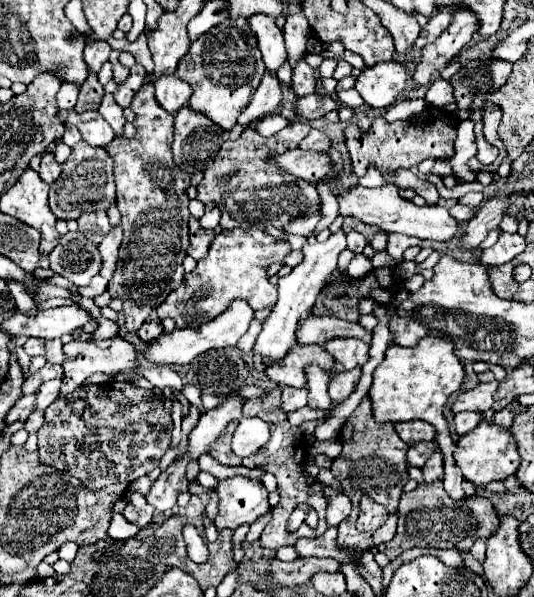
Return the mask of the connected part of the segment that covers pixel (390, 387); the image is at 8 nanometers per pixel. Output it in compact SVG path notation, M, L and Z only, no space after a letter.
M423 337L413 347L399 347L389 345L385 351L385 359L373 373L373 383L369 389L369 399L373 407L373 419L379 423L399 423L399 421L413 421L423 419L429 421L437 429L437 441L441 453L445 457L445 491L451 499L463 501L467 499L461 483L463 475L459 467L455 467L453 451L455 445L449 435L447 421L443 417L443 409L451 393L455 393L463 383L463 365L453 353L453 343L439 337Z

